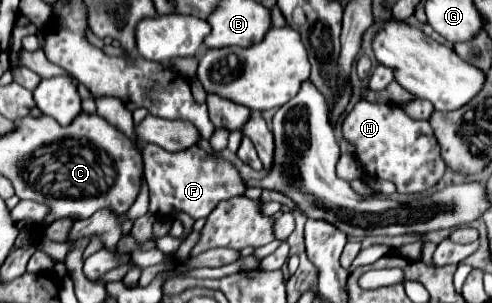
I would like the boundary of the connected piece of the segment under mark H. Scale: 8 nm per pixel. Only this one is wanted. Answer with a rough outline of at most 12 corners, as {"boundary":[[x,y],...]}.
{"boundary":[[359,100],[343,120],[365,174],[401,194],[445,172],[429,122]]}

